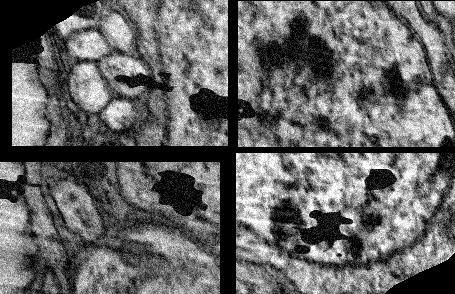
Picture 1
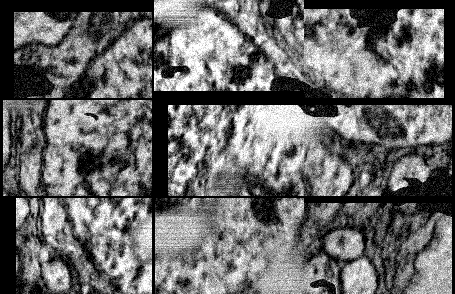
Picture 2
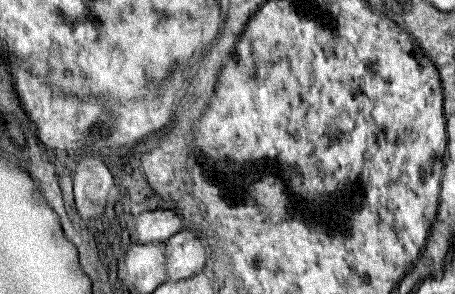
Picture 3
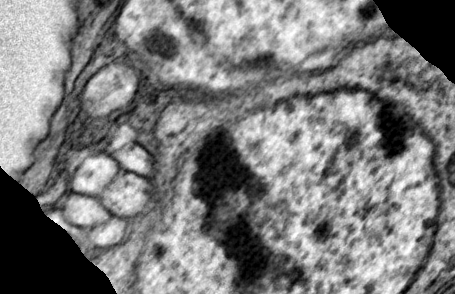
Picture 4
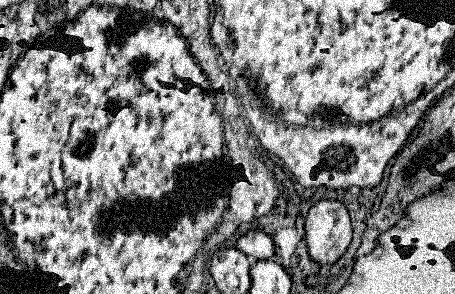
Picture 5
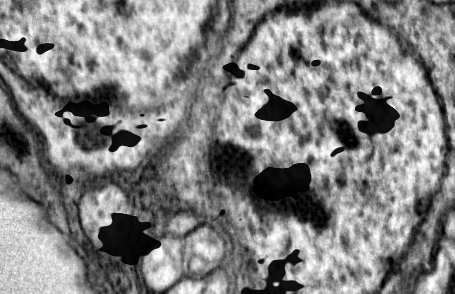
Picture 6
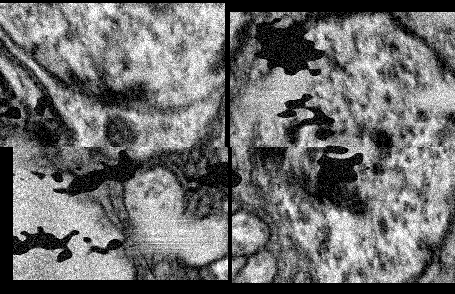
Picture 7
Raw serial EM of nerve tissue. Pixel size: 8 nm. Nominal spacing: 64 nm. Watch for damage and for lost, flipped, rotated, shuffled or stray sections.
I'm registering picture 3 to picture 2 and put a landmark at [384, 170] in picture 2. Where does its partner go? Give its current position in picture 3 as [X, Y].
[112, 163]

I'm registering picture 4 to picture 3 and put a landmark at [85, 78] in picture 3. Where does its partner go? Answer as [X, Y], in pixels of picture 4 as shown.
[198, 1]

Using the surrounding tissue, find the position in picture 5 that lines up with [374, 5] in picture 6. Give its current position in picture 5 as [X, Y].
[66, 14]

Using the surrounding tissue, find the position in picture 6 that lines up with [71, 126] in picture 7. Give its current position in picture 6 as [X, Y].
[37, 130]

